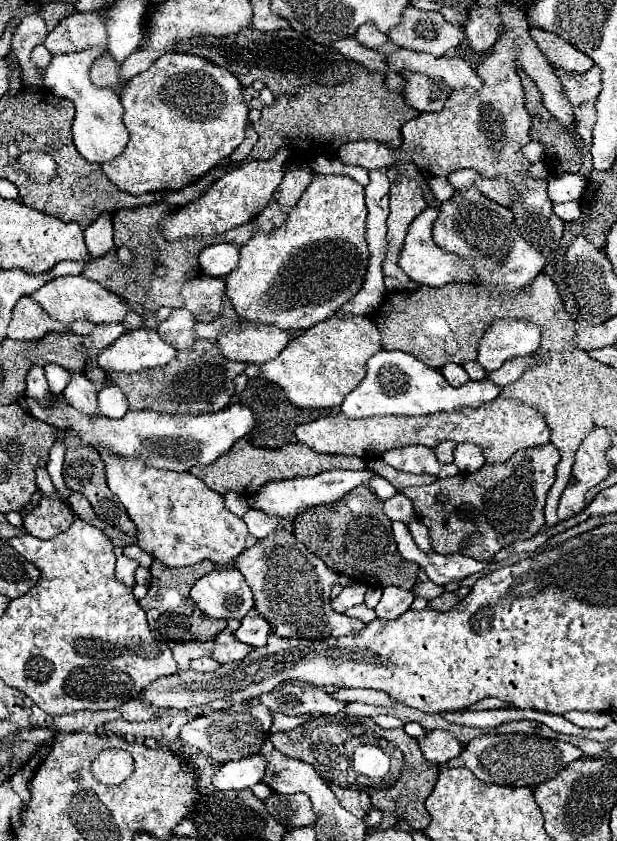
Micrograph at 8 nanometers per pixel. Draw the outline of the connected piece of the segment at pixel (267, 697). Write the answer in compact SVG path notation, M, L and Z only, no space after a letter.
M286 684L276 688L270 694L262 694L260 704L264 704L270 712L282 712L288 716L300 716L300 714L336 714L346 704L340 700L334 700L330 694L326 694L322 688L306 684Z

